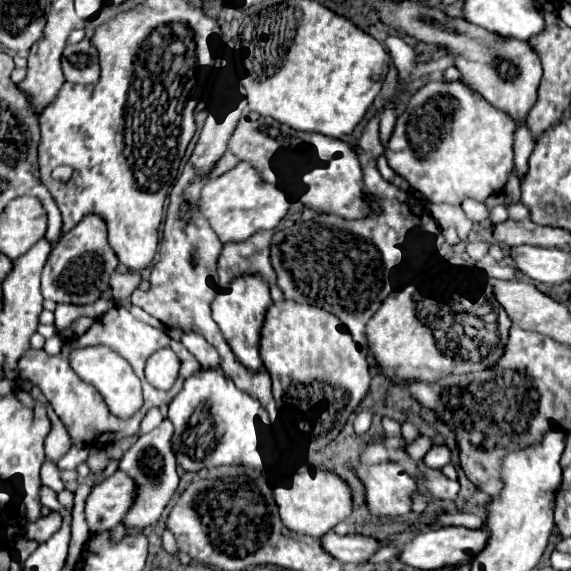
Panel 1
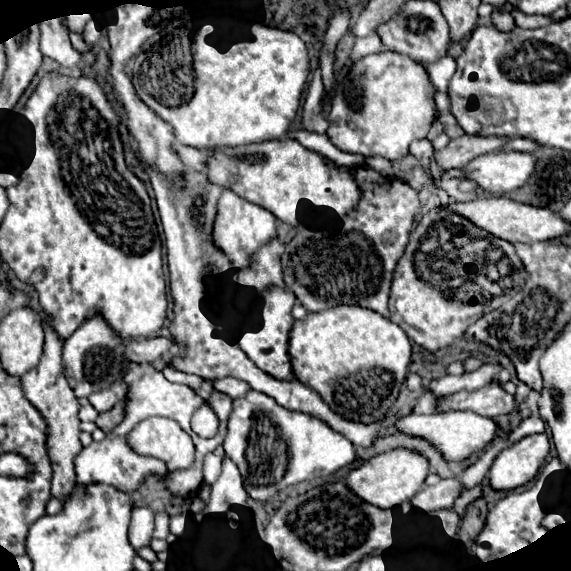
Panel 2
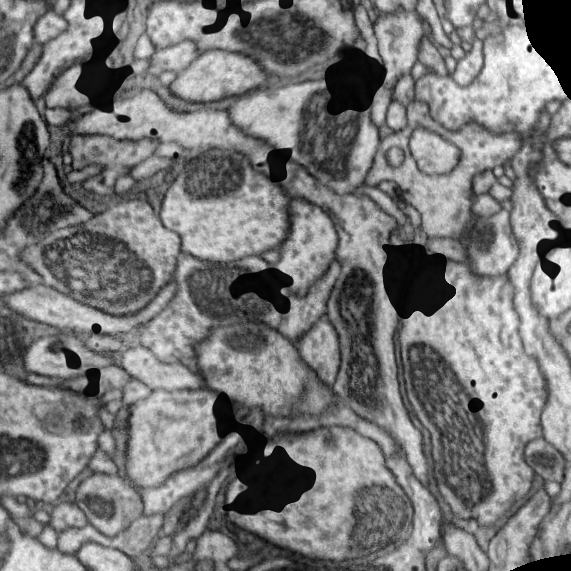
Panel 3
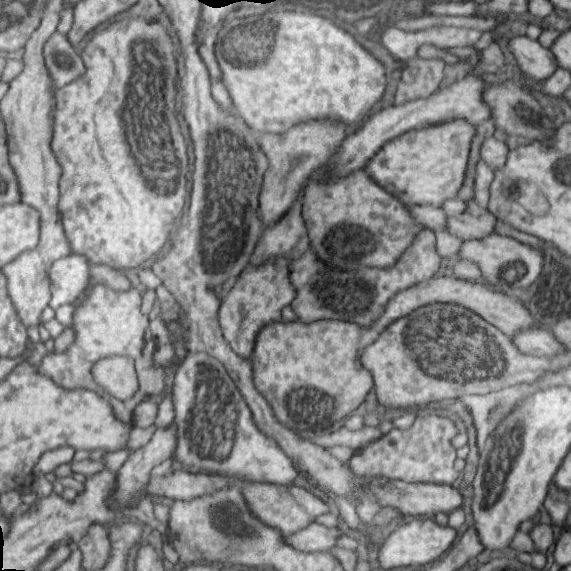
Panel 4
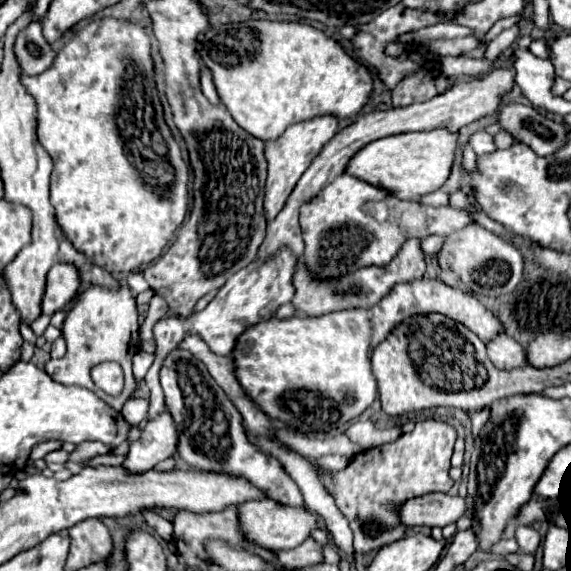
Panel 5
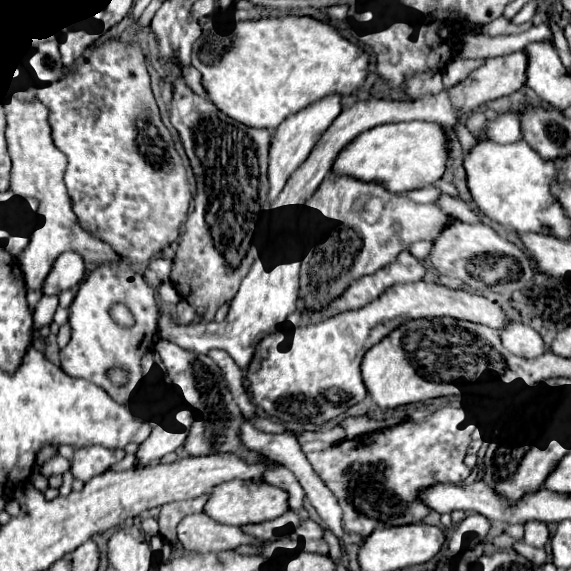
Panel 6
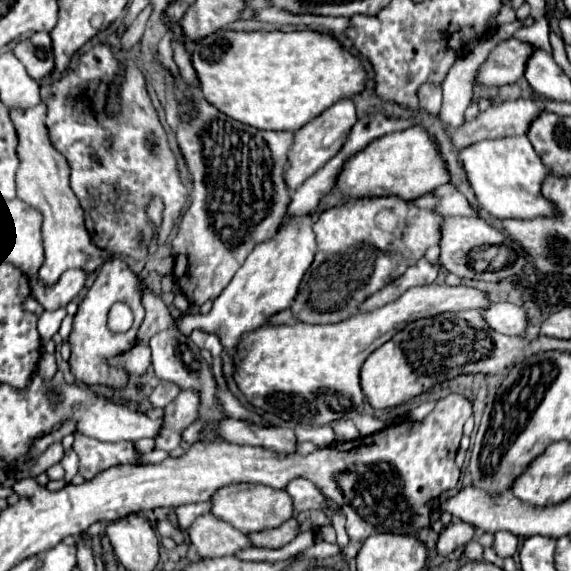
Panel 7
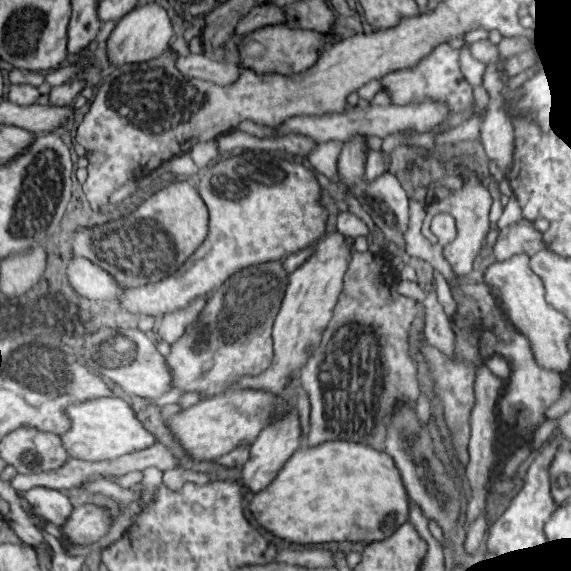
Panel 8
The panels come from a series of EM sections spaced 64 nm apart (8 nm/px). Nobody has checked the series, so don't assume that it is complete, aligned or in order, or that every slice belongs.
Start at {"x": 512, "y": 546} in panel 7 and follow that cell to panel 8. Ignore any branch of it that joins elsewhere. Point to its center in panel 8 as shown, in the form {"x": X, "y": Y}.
{"x": 23, "y": 94}

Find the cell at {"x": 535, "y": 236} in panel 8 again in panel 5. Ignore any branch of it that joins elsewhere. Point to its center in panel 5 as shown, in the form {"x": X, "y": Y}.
{"x": 62, "y": 284}

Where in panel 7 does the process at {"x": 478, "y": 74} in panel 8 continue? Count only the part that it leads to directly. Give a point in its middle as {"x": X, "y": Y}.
{"x": 70, "y": 463}

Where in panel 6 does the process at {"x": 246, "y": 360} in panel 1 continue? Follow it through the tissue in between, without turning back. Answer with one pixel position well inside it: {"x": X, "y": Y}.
{"x": 271, "y": 290}

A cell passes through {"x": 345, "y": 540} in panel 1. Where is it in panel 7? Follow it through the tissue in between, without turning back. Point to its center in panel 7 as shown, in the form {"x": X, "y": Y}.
{"x": 273, "y": 539}

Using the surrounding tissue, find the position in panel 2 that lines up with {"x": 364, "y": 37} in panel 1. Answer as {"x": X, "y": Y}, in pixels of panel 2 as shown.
{"x": 278, "y": 28}

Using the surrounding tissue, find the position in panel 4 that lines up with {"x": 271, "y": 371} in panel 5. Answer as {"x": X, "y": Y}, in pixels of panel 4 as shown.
{"x": 275, "y": 372}

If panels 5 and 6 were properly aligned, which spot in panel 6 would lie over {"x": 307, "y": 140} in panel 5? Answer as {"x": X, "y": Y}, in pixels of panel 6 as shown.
{"x": 305, "y": 130}

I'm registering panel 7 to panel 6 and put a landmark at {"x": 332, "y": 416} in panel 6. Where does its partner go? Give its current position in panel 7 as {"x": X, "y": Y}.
{"x": 335, "y": 418}

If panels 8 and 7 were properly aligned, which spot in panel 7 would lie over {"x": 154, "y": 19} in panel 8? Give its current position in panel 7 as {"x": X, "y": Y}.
{"x": 365, "y": 570}

